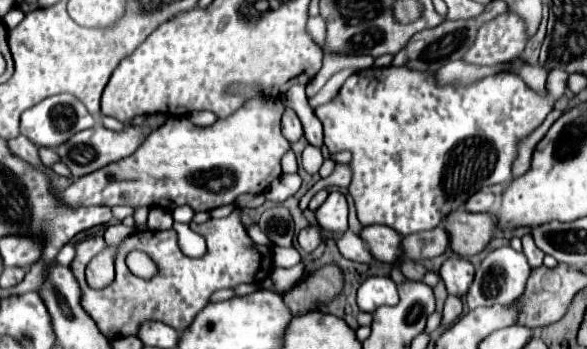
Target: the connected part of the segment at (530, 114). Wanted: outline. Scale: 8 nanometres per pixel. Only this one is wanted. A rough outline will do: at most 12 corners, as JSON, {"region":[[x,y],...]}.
{"region":[[399,67],[317,107],[361,225],[405,237],[513,181],[565,92]]}

